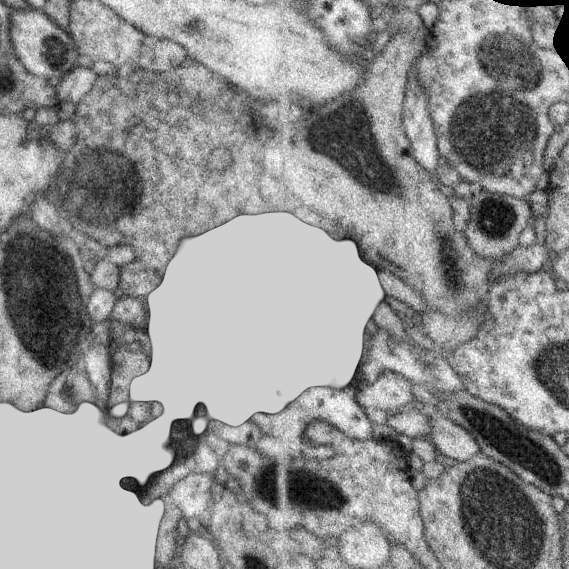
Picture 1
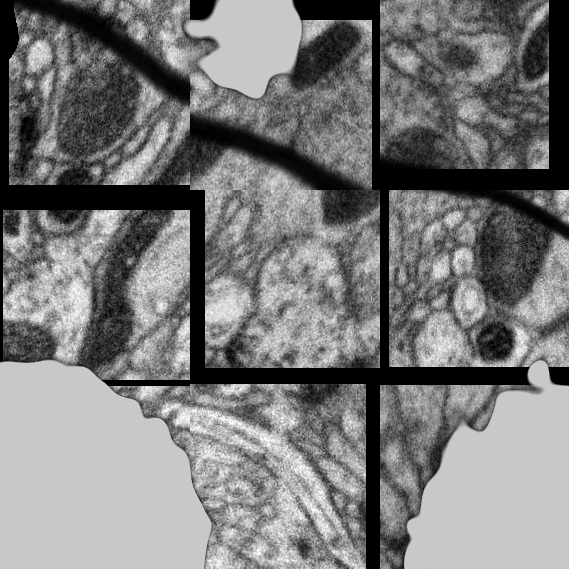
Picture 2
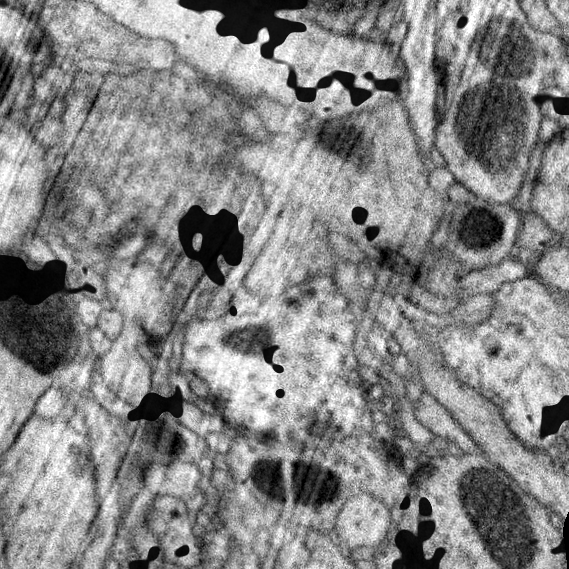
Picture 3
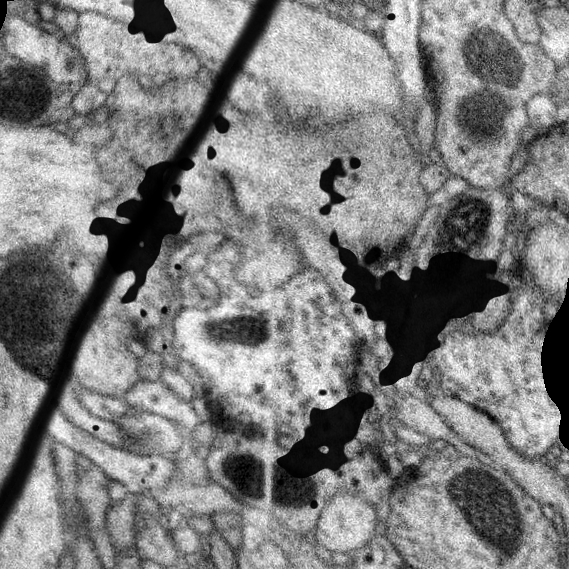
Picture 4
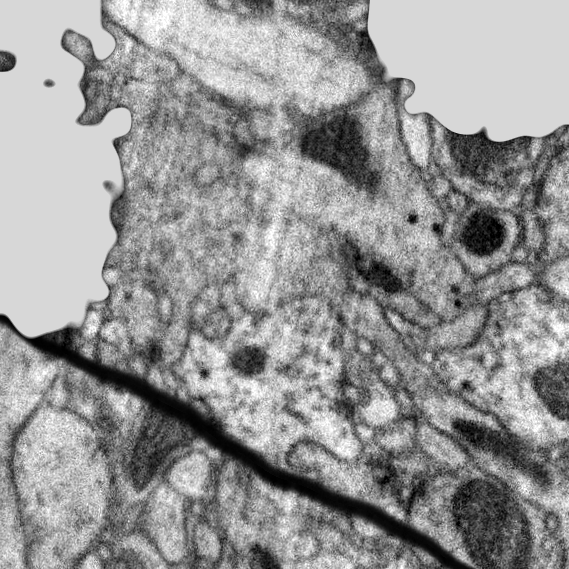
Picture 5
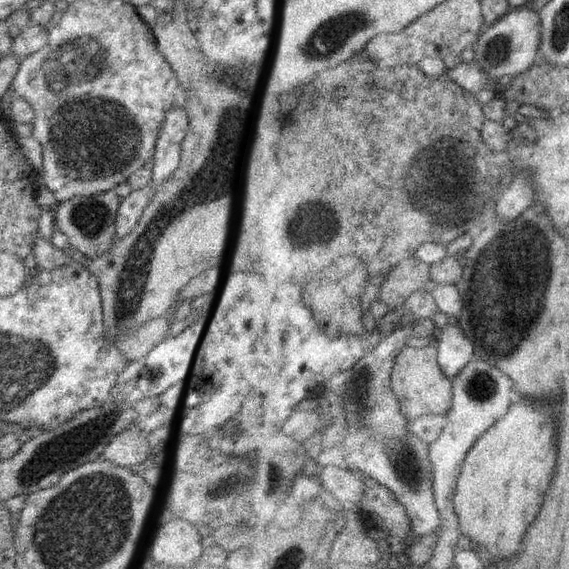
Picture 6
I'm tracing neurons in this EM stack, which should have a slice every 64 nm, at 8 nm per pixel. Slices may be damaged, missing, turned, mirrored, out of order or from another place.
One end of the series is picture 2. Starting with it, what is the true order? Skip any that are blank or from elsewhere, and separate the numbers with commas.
2, 6, 1, 5, 3, 4

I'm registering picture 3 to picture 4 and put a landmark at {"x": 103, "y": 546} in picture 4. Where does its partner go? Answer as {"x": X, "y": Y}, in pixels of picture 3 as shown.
{"x": 126, "y": 545}

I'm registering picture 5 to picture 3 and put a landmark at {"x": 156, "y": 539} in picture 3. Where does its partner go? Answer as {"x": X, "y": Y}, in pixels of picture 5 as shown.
{"x": 154, "y": 535}

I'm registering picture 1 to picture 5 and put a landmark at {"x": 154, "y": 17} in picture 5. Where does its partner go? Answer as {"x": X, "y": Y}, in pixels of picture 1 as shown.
{"x": 158, "y": 10}

